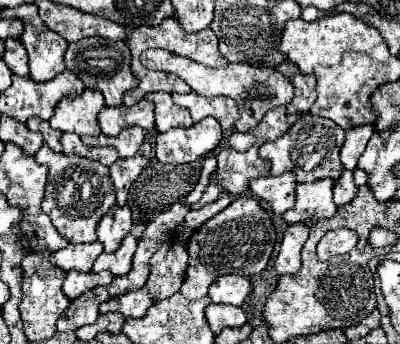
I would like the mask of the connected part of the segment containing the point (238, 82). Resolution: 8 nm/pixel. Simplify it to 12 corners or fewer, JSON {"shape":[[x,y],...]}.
{"shape":[[163,48],[141,64],[187,80],[199,96],[237,100],[235,130],[249,132],[293,84],[275,68],[209,68]]}

